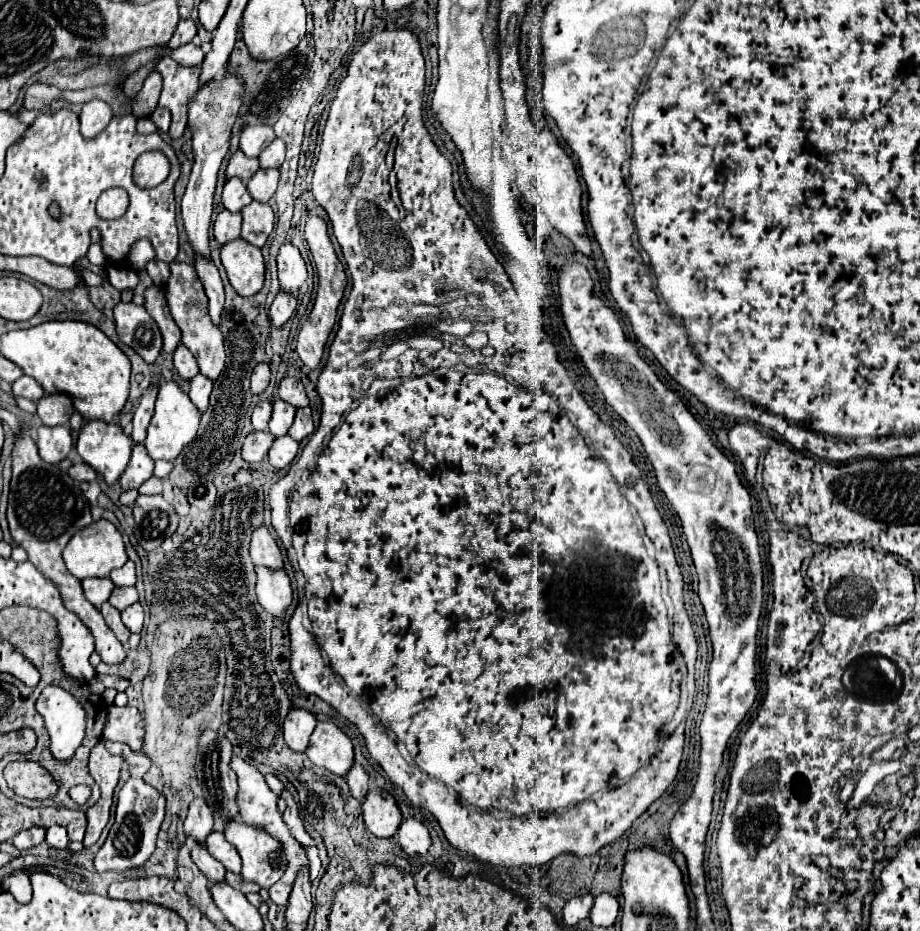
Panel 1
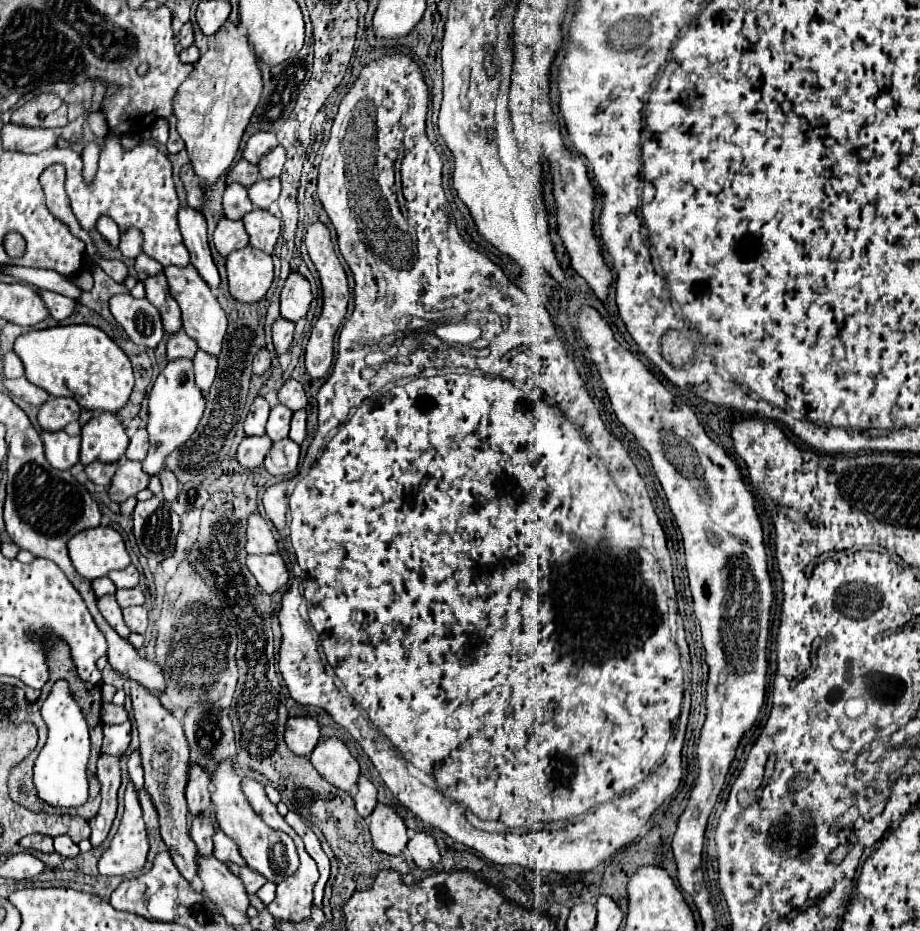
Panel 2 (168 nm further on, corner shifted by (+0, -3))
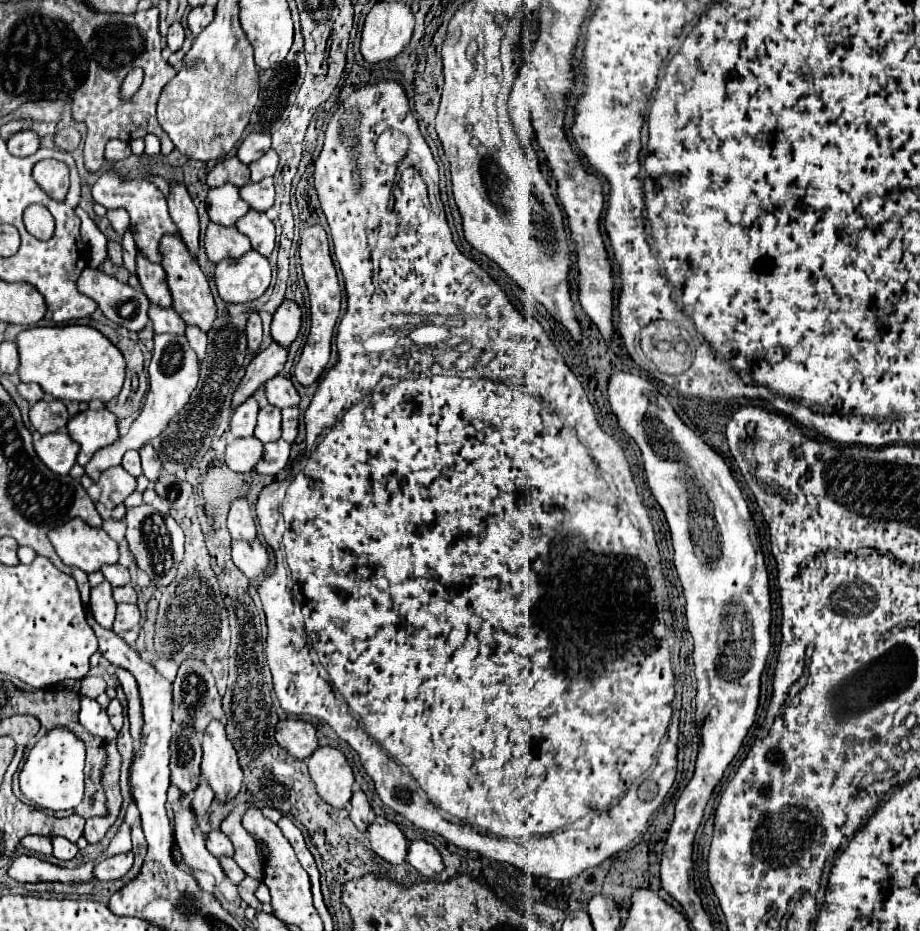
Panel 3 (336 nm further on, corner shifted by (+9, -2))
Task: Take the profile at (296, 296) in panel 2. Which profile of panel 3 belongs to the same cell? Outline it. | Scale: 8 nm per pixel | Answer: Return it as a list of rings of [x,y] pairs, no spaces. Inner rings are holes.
[[[284,300],[272,320],[272,338],[276,344],[290,348],[300,330],[300,306],[292,300]]]

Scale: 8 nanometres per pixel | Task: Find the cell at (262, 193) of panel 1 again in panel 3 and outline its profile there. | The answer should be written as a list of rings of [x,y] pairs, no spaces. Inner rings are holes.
[[[264,178],[260,182],[250,182],[240,188],[242,200],[248,202],[250,208],[258,212],[266,212],[274,204],[274,184],[272,178]]]

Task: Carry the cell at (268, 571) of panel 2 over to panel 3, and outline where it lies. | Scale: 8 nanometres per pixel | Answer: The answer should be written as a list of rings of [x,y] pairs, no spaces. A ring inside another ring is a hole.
[[[258,538],[250,542],[232,540],[232,560],[250,580],[262,576],[270,562],[268,550]]]

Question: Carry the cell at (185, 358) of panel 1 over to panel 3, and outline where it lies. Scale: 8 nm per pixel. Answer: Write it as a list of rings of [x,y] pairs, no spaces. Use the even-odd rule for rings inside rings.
[[[150,304],[148,318],[154,326],[154,332],[170,332],[170,334],[184,334],[186,324],[182,318],[178,318],[178,312],[174,308],[160,308]]]

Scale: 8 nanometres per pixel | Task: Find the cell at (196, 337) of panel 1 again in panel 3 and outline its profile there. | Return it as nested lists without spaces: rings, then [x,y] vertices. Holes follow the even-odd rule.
[[[178,234],[162,236],[160,254],[162,254],[162,266],[164,266],[166,276],[168,276],[168,286],[170,286],[172,300],[174,300],[174,304],[172,304],[174,310],[178,310],[178,314],[182,316],[182,320],[186,324],[194,324],[194,326],[202,328],[204,332],[208,332],[212,322],[216,320],[216,306],[214,306],[214,298],[210,292],[208,280],[202,274],[196,258],[190,254],[186,244],[182,244]]]

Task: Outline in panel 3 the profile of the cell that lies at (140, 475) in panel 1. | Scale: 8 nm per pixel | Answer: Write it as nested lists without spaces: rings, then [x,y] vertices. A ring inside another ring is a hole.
[[[122,466],[108,468],[106,472],[102,472],[102,476],[100,476],[100,480],[96,484],[102,490],[100,502],[108,510],[122,504],[136,490],[136,478],[130,476]]]

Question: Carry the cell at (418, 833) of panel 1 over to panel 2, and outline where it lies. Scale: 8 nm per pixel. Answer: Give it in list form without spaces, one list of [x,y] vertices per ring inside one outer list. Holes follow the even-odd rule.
[[[415,833],[407,843],[407,851],[411,853],[411,857],[419,869],[435,869],[435,865],[441,859],[435,839],[427,833]]]

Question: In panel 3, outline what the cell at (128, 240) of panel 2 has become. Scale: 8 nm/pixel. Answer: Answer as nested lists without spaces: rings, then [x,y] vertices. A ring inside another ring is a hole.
[[[112,210],[112,212],[108,212],[106,216],[108,216],[110,224],[114,226],[114,230],[116,230],[118,234],[122,234],[122,232],[126,230],[126,226],[130,226],[130,216],[128,216],[128,212],[118,212],[118,210]]]

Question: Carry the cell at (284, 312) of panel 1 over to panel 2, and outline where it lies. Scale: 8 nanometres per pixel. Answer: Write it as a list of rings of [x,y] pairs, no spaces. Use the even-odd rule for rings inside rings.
[[[277,319],[273,323],[273,345],[277,349],[277,355],[285,353],[293,341],[293,331],[295,331],[295,323],[287,321],[287,319]]]

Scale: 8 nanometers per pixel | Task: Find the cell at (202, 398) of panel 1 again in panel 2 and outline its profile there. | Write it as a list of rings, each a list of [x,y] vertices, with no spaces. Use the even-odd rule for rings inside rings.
[[[197,351],[195,359],[193,359],[193,371],[195,371],[195,385],[203,391],[203,395],[207,395],[207,391],[215,379],[217,359],[213,359],[211,355],[205,355],[203,351]]]

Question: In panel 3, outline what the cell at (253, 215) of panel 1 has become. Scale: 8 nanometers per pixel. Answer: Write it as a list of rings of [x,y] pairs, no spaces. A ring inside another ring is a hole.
[[[250,210],[246,216],[242,216],[236,222],[236,228],[250,238],[252,248],[256,252],[260,252],[262,256],[270,256],[276,244],[276,232],[272,220],[264,212]]]

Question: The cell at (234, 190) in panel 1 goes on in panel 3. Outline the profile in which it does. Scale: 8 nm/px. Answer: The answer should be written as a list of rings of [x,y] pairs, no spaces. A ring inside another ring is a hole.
[[[224,184],[208,190],[206,210],[208,210],[210,222],[220,226],[234,226],[236,220],[250,210],[250,206],[240,198],[236,186]]]

